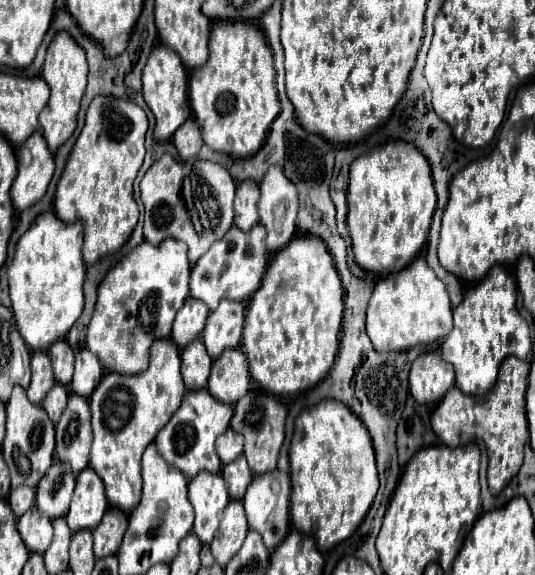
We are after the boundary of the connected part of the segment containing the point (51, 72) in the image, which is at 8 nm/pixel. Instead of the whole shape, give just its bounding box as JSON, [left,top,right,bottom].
[40,31,88,153]

